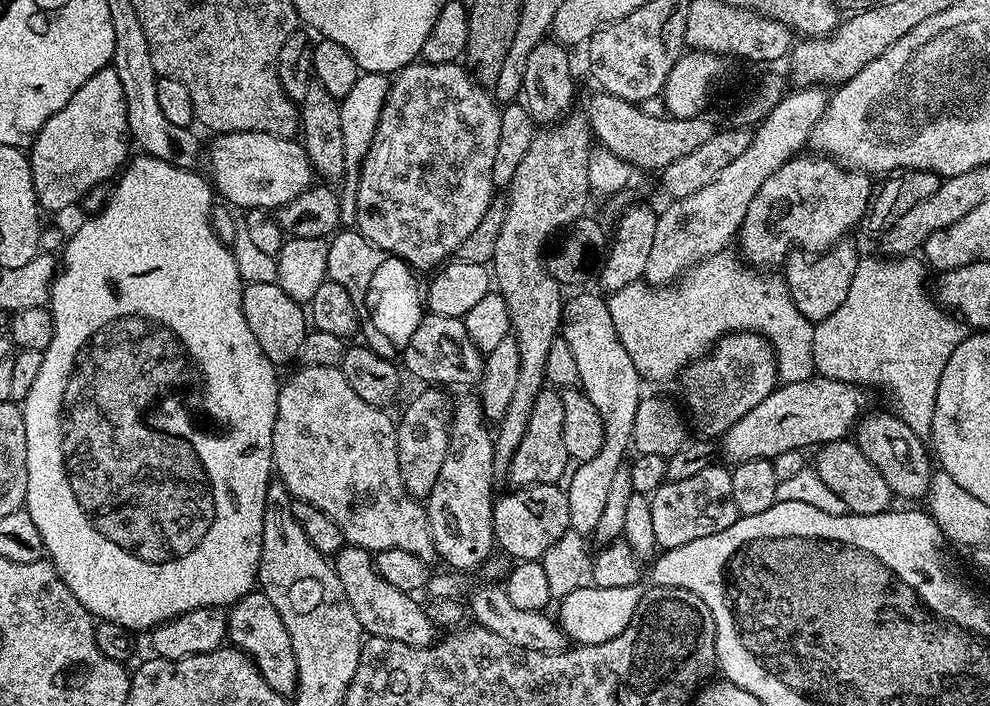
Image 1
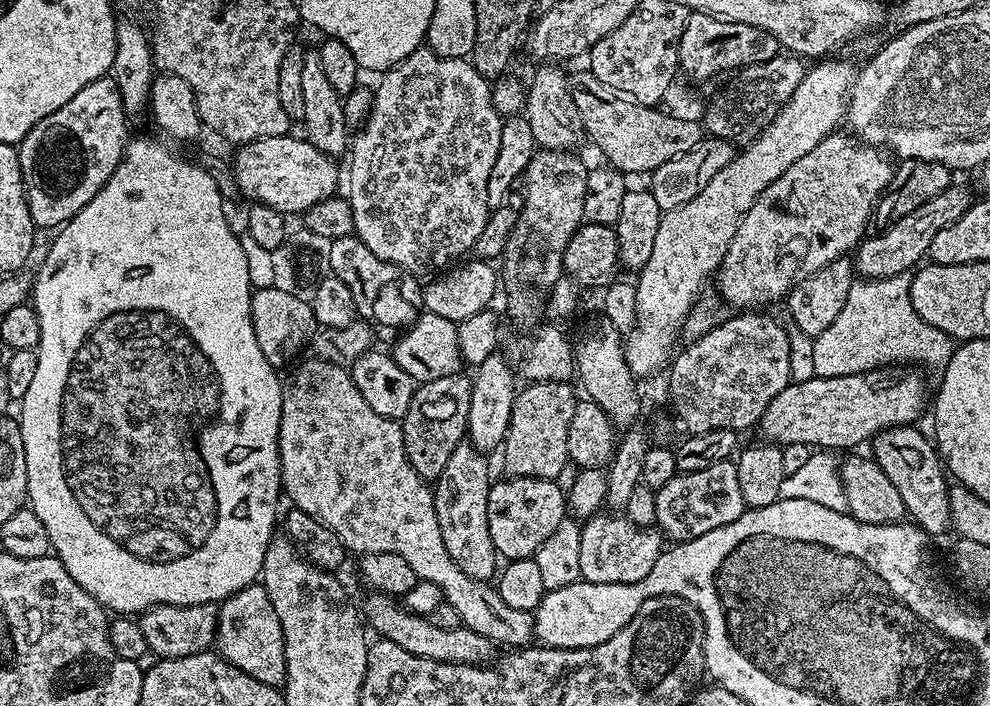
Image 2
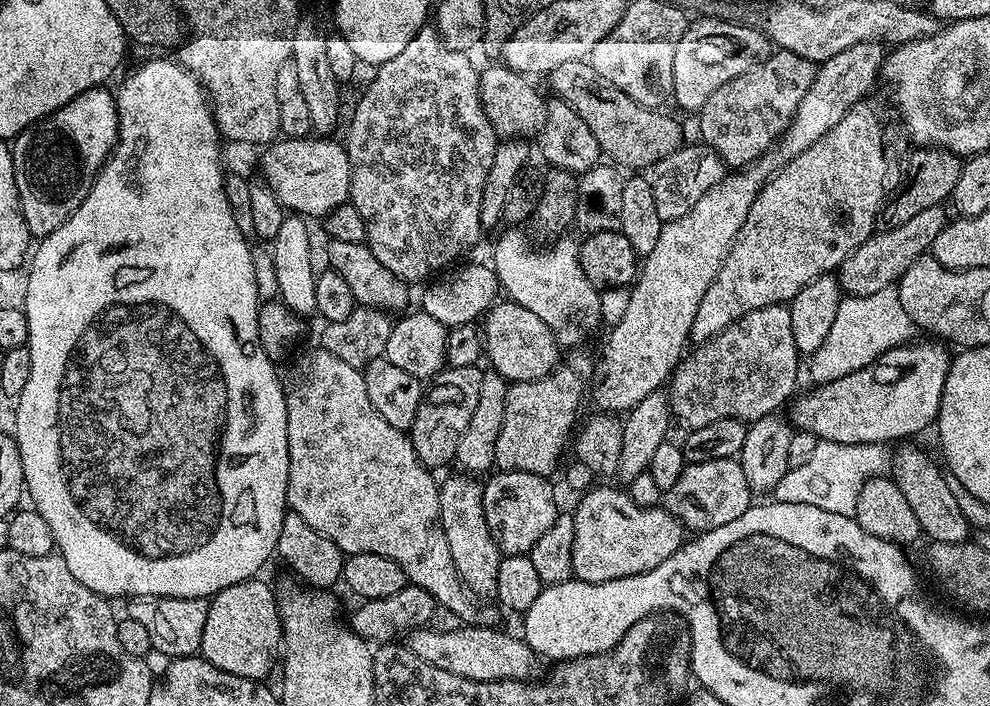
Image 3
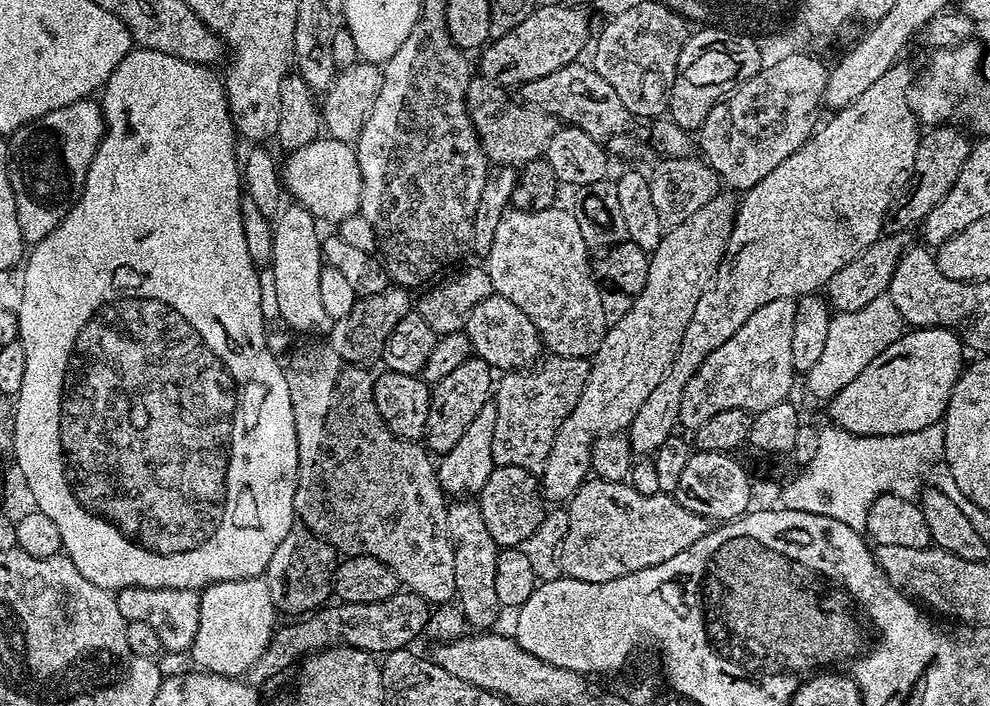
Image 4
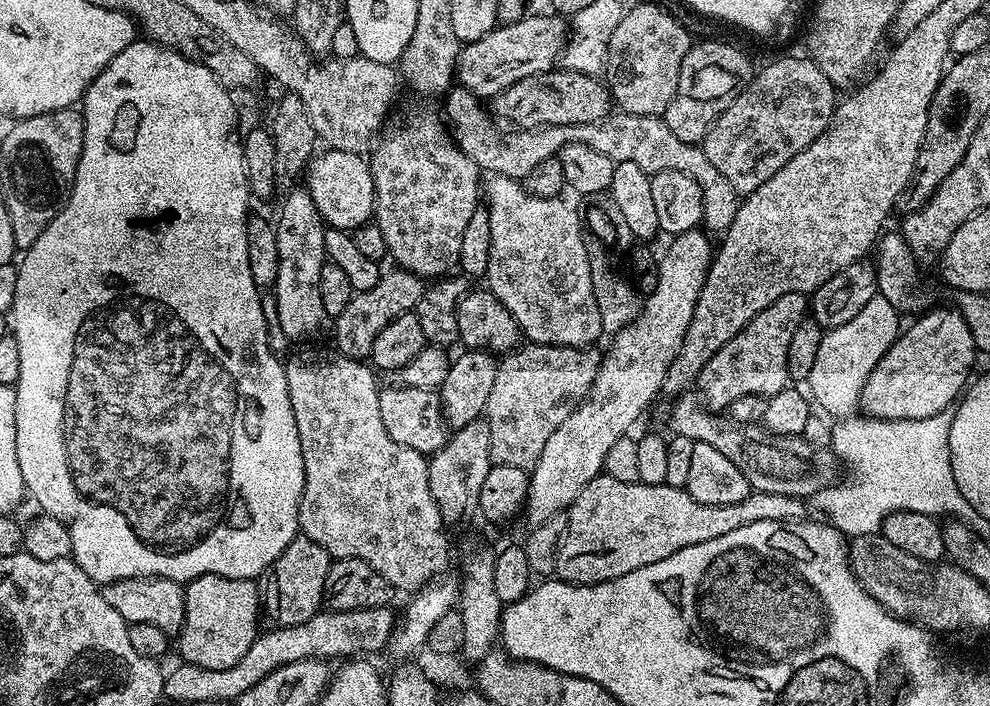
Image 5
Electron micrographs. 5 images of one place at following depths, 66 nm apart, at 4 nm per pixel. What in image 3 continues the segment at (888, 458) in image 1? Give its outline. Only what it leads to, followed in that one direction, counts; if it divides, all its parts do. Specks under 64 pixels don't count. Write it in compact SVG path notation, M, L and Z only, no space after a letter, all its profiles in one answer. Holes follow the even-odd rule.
M904 452L897 460L895 457L891 461L890 472L902 494L906 494L906 502L910 502L918 517L920 531L925 537L929 536L929 541L938 544L963 544L969 539L970 525L951 490L951 479L946 475L945 469L937 464L924 452Z

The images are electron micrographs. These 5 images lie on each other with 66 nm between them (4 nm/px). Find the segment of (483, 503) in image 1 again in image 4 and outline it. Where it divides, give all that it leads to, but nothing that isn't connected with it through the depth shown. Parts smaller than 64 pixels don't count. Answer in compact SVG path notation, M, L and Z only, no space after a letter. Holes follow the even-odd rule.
M460 498L449 503L446 526L454 550L454 582L456 595L469 629L492 630L497 627L496 619L502 615L498 593L494 591L494 565L498 563L498 549L486 522L482 519L479 503L472 498Z

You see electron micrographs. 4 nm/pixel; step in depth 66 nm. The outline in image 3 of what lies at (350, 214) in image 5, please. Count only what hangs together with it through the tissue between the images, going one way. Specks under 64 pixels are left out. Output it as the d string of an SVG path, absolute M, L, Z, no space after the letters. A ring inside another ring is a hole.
M280 138L267 145L263 149L264 157L260 160L260 168L264 171L263 183L274 190L278 202L292 214L305 218L323 218L329 216L338 206L349 203L350 182L352 181L352 171L350 170L350 158L348 149L343 143L340 144L336 138Z

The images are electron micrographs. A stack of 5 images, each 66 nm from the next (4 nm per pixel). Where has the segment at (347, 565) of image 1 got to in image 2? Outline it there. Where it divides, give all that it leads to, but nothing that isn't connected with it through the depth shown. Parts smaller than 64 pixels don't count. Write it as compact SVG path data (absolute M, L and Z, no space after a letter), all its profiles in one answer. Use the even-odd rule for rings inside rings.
M383 594L369 595L369 600L362 604L362 616L367 627L377 637L394 642L394 646L402 646L402 650L410 650L410 654L418 654L418 658L430 658L436 662L447 664L476 664L488 651L494 648L491 640L482 634L474 634L474 630L463 626L450 630L441 630L434 626L428 617L419 616L408 611L399 599Z

